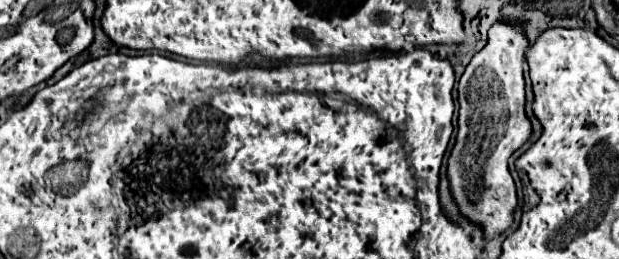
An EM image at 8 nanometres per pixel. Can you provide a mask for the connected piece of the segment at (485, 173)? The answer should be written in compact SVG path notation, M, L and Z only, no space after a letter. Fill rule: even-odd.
M495 21L489 29L487 45L471 59L471 63L465 67L465 73L459 81L459 131L455 137L455 145L451 149L449 161L447 161L447 179L449 189L453 195L453 201L459 209L459 213L469 219L473 225L477 225L483 233L483 239L495 239L503 235L511 223L513 223L513 211L517 207L517 193L513 177L509 175L507 161L509 157L523 147L533 133L531 121L525 113L525 81L523 81L523 59L529 45L529 39L525 35L527 21ZM487 139L499 139L491 155L487 157Z

